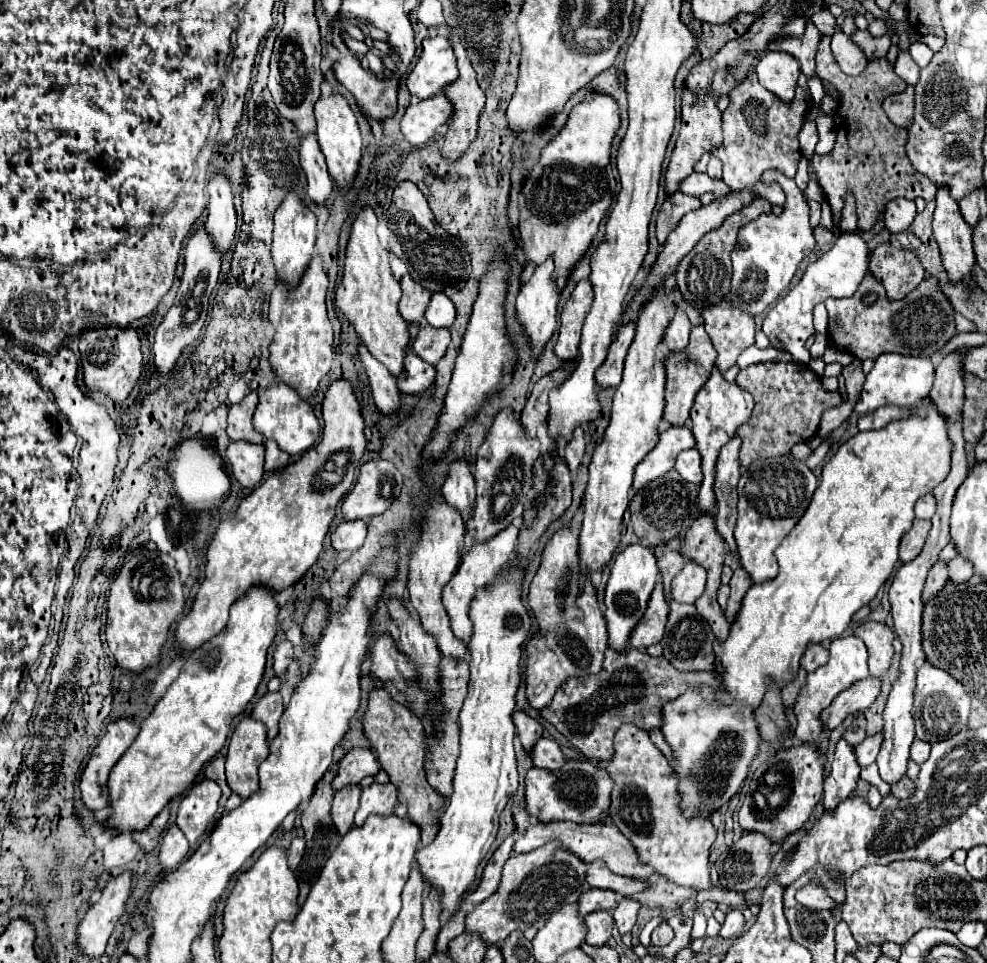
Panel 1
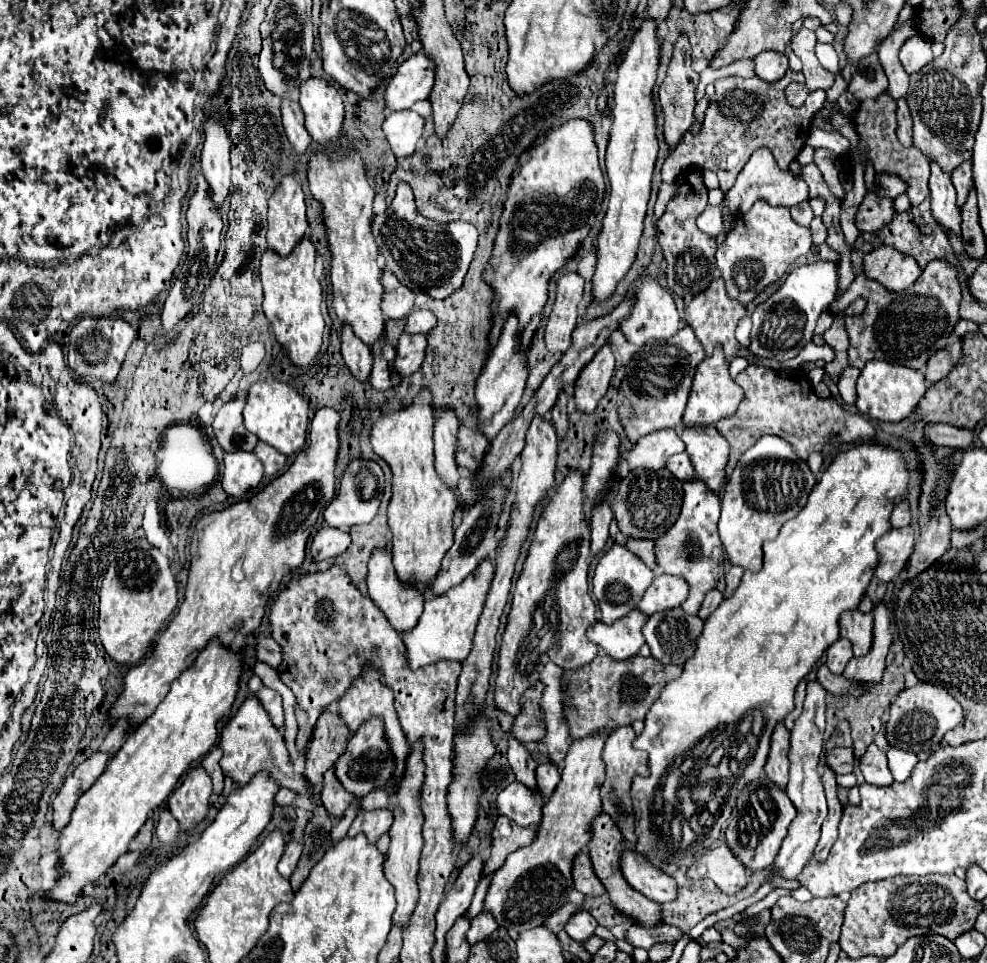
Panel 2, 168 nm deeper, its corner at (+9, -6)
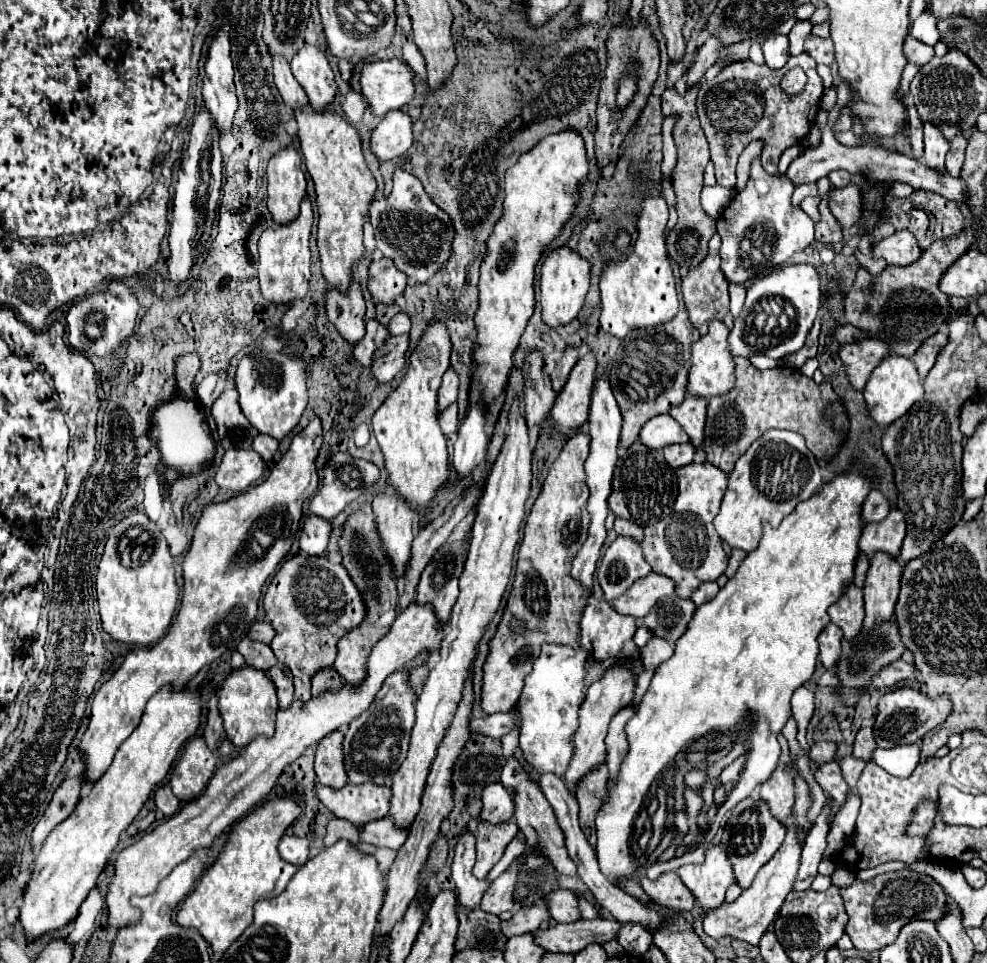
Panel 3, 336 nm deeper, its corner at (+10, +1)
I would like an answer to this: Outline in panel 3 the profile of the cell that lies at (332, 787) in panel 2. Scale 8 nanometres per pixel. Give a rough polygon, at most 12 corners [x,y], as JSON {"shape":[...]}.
{"shape":[[334,730],[318,742],[320,784],[346,786],[342,740]]}

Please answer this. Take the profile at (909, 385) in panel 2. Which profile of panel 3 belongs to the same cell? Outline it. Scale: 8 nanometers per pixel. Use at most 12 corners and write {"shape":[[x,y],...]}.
{"shape":[[884,358],[864,386],[866,408],[890,426],[924,396],[914,362]]}

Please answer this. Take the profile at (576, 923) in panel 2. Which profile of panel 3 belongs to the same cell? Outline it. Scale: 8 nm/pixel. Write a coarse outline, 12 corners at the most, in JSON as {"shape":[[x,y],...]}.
{"shape":[[562,888],[546,894],[560,924],[580,920],[578,898]]}

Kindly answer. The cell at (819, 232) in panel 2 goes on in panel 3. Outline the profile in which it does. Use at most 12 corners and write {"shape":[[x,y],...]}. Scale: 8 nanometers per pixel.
{"shape":[[804,198],[800,208],[818,222],[820,198]]}

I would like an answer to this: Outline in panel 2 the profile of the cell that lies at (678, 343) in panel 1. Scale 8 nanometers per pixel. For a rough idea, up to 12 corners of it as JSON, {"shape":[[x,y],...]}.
{"shape":[[647,277],[621,321],[633,345],[673,337],[679,313],[667,289]]}

